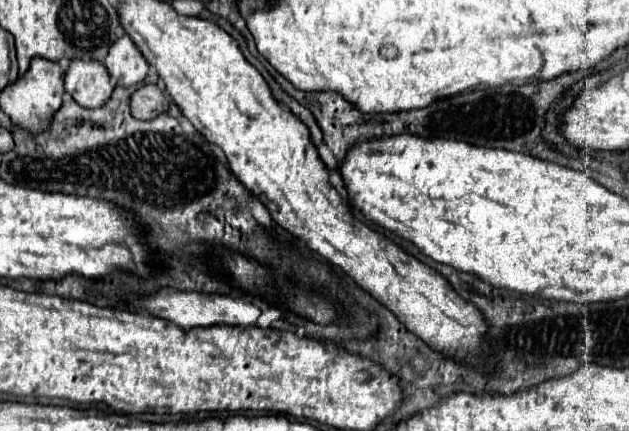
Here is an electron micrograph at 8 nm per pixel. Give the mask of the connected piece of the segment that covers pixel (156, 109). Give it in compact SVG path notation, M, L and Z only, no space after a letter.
M148 84L148 86L140 86L132 94L130 108L132 108L132 116L136 120L152 120L168 110L168 100L158 90L156 84Z

